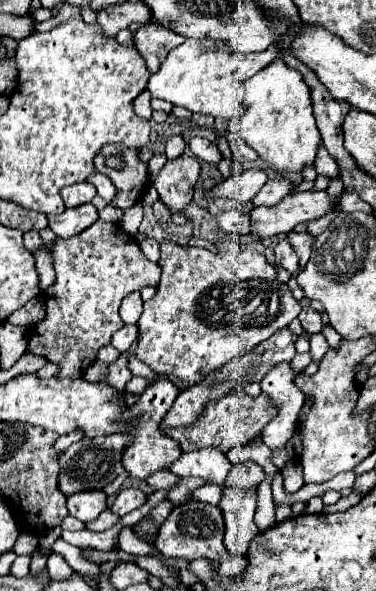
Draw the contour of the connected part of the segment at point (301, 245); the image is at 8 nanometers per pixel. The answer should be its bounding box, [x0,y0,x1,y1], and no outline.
[286,230,312,266]

